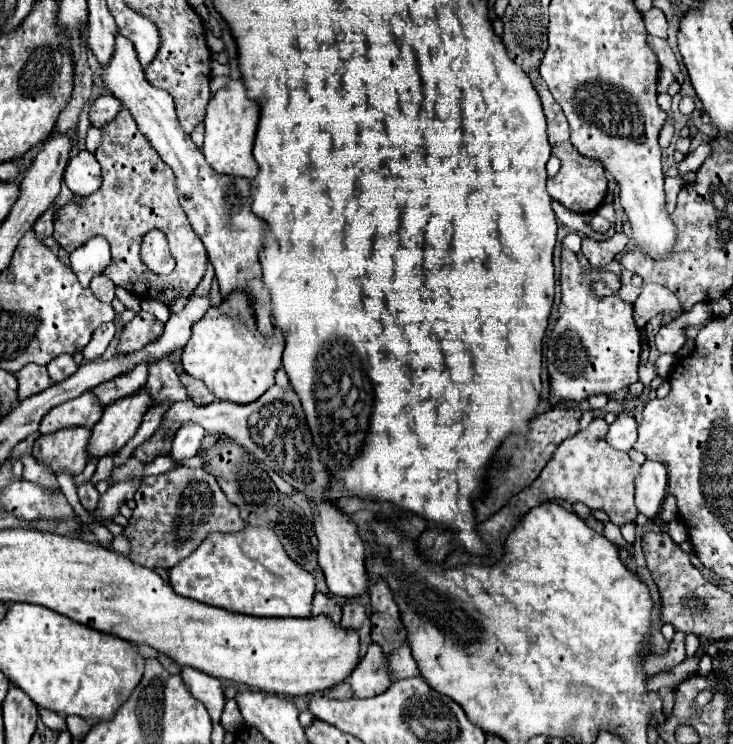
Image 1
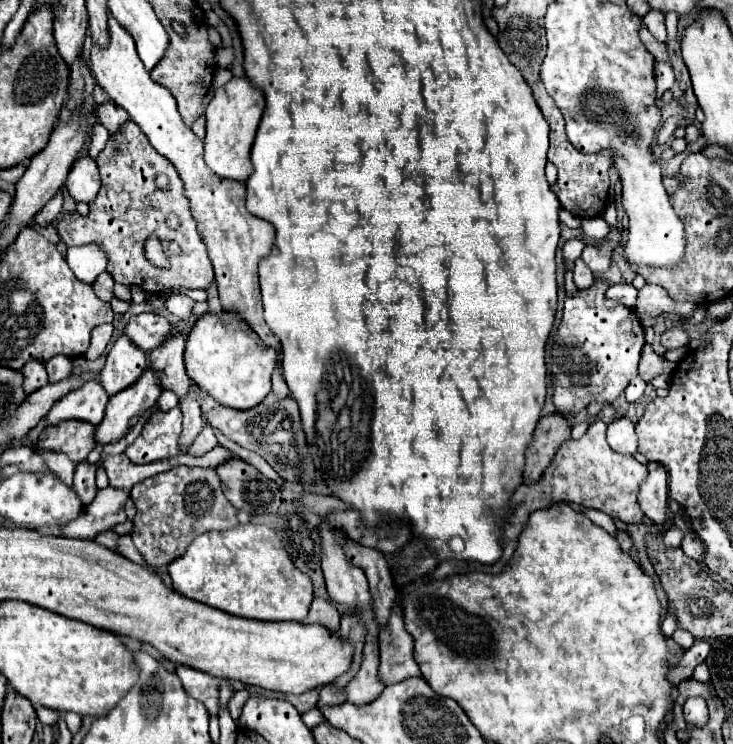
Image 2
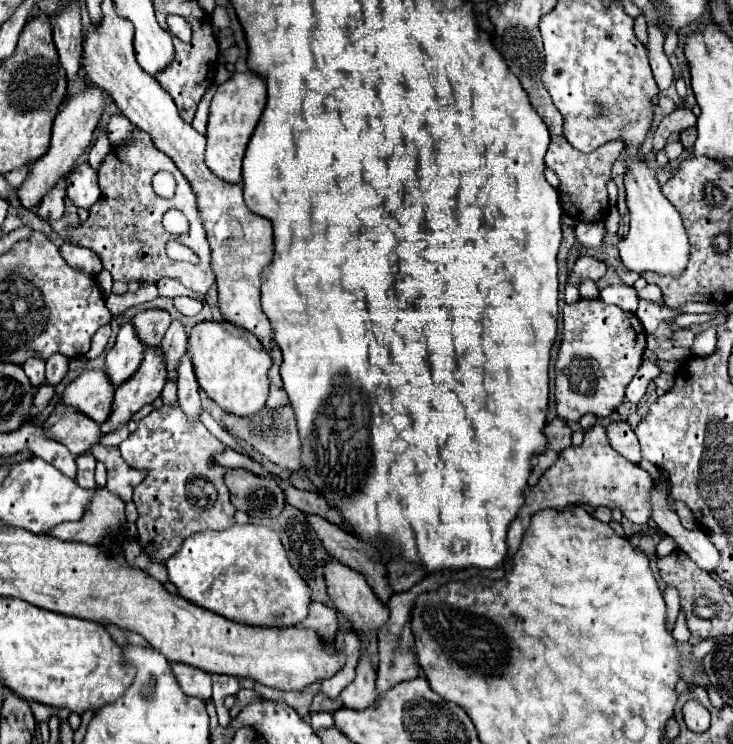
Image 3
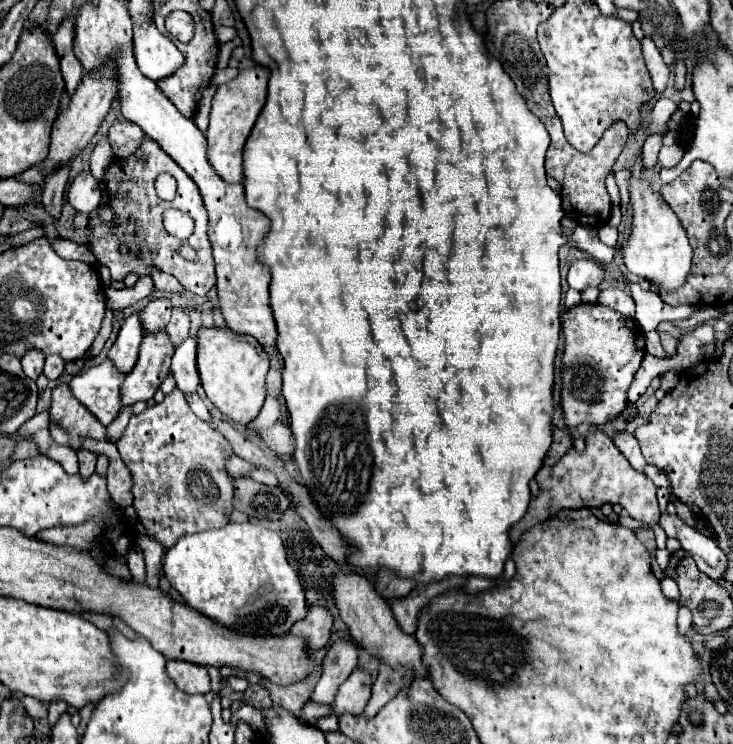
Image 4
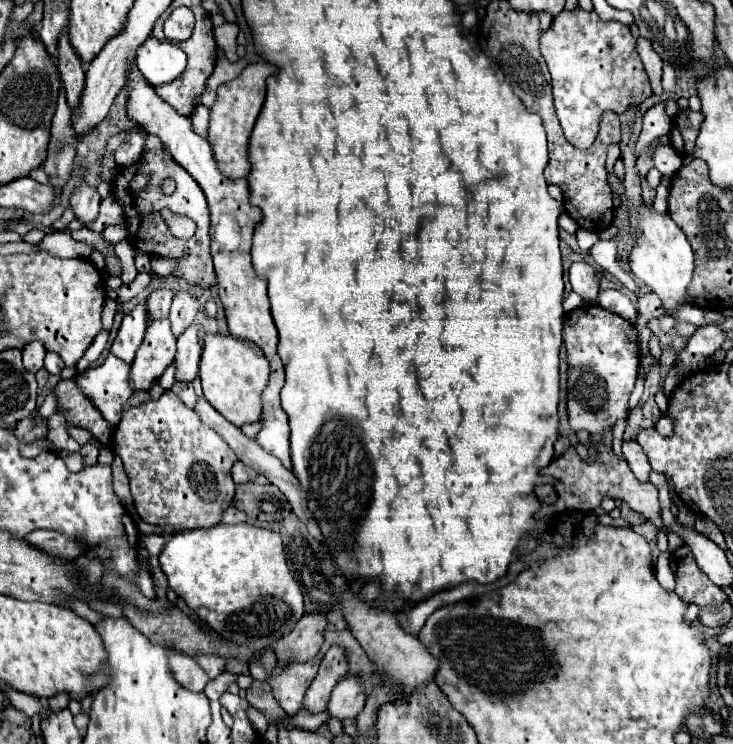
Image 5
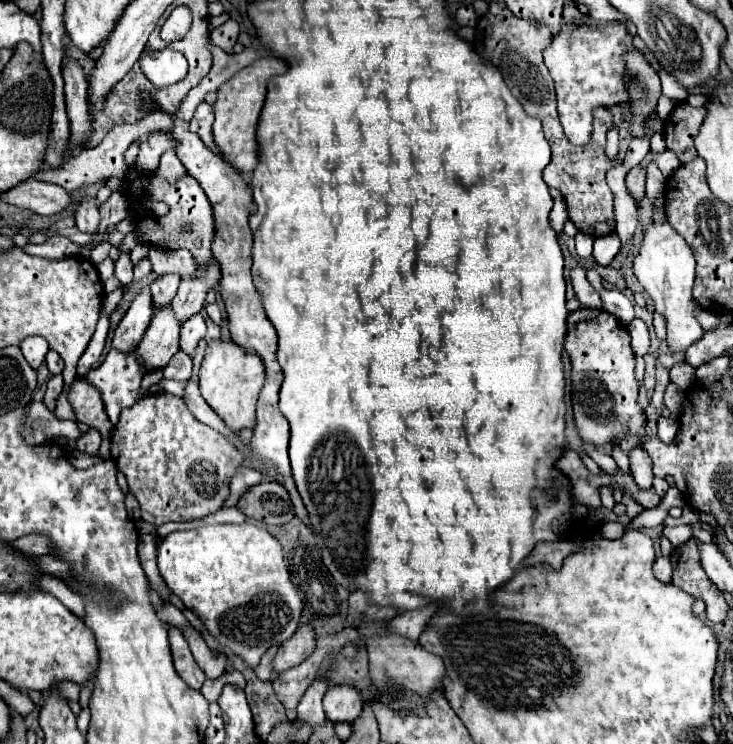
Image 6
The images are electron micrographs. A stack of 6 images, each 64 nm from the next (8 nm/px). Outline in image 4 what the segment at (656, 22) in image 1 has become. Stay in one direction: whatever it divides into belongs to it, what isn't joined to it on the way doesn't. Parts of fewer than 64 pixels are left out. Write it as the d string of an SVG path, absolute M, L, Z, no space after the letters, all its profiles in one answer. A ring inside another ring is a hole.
M642 38L642 56L646 60L646 66L648 66L648 72L652 76L652 82L654 82L654 90L658 94L664 92L666 84L668 84L668 66L664 64L656 44L650 40L650 38Z

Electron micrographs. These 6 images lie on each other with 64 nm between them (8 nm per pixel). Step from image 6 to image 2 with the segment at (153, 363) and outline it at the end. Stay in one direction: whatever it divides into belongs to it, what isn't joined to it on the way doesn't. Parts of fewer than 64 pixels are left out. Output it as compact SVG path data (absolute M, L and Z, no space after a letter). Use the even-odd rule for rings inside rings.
M148 366L130 388L110 396L106 416L102 424L96 426L96 440L102 444L118 442L140 420L140 416L144 416L156 404L160 392L160 378Z

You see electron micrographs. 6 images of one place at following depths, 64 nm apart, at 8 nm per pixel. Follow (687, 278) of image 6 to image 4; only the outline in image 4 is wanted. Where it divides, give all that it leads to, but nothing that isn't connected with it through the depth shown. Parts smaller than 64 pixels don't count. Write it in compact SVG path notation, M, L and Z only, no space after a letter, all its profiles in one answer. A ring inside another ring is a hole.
M644 180L630 182L630 202L634 208L632 234L628 246L622 250L626 268L642 280L658 286L658 290L678 290L686 282L692 266L692 248L688 244L682 224L664 202L664 198L660 194L654 194L650 190L650 184Z

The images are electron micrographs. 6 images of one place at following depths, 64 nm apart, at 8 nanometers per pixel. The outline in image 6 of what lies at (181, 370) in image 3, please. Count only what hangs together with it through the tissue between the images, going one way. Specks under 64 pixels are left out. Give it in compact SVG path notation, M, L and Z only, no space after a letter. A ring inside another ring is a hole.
M202 312L190 316L184 324L182 324L182 334L180 334L180 348L184 352L188 352L190 356L194 356L194 350L200 342L200 338L206 334L206 320L202 316Z

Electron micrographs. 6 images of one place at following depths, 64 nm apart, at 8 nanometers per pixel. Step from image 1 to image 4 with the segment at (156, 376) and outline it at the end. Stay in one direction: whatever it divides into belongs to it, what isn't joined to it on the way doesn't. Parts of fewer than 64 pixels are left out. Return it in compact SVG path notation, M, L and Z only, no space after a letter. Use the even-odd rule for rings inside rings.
M178 306L178 308L172 310L172 318L170 318L166 330L170 332L170 338L172 338L174 346L178 346L190 332L190 318L188 318L188 314L190 314L190 308Z

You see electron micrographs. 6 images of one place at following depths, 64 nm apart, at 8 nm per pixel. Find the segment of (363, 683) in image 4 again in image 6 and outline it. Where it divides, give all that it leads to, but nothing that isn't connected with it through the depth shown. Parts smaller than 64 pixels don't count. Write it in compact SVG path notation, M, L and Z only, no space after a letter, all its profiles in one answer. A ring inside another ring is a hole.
M334 686L324 694L324 710L330 722L352 724L362 712L362 696L352 686Z

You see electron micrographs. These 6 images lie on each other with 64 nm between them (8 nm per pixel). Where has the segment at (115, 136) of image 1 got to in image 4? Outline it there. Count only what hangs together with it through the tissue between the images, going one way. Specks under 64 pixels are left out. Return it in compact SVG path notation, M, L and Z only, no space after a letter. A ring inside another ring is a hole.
M145 135L142 146L130 158L124 158L124 160L116 158L110 164L110 168L106 170L104 182L110 192L108 204L116 210L116 220L114 220L114 226L104 226L100 224L98 214L94 212L90 216L90 246L92 246L94 256L100 260L100 264L104 264L110 270L112 280L124 280L128 272L136 272L138 276L144 276L148 274L148 266L154 266L162 272L172 274L186 290L198 296L206 296L208 290L216 284L216 276L214 276L212 248L210 248L208 234L206 234L208 212L202 204L202 194L198 192L198 186L194 184L194 180L190 180L190 176L186 176L186 172L154 140ZM162 172L172 174L178 182L178 194L170 202L162 200L154 188L154 180ZM166 208L182 210L190 214L190 218L194 218L196 222L194 234L186 240L186 244L190 244L196 250L196 260L186 260L178 254L178 246L182 242L170 236L162 224L162 212ZM118 244L126 244L130 254L122 256L118 252Z

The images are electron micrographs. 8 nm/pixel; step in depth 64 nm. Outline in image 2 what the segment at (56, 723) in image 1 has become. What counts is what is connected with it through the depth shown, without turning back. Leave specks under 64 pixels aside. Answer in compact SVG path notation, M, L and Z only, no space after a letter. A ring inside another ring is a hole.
M36 706L36 714L38 714L38 720L40 720L42 724L48 724L48 726L56 724L56 720L58 720L58 714L56 714L54 710L44 708L44 706Z

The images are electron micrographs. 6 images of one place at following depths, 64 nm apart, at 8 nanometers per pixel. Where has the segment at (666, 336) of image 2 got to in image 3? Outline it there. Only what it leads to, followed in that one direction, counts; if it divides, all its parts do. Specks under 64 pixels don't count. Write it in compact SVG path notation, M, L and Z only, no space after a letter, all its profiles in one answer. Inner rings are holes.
M684 328L684 330L676 330L674 336L672 336L672 340L674 340L674 346L682 346L682 348L690 350L692 344L694 344L694 340L696 340L696 336L694 336L692 330Z

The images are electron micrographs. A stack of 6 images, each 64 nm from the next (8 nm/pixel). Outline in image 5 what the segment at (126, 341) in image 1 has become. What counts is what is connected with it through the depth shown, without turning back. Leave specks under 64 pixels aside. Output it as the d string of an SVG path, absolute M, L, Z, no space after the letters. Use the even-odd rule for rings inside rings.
M162 286L162 288L156 288L150 296L148 296L148 314L150 318L164 318L168 316L168 310L170 310L170 302L172 302L172 290L168 286Z

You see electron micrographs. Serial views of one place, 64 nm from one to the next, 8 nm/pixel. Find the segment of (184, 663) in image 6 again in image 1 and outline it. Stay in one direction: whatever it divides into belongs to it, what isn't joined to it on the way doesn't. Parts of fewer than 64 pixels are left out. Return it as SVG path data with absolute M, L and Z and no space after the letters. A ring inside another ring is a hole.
M184 666L180 670L180 676L186 684L186 688L190 690L190 694L194 694L196 700L200 700L210 718L214 722L220 720L220 714L222 714L222 708L224 708L224 690L222 690L222 682L214 676L208 676L200 670L194 670L194 668L188 668Z

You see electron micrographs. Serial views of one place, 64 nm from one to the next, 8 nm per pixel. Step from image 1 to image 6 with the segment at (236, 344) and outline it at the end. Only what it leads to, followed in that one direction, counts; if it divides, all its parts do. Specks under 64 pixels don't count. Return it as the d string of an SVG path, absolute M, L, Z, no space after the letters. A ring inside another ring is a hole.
M212 342L206 348L206 356L200 368L200 392L206 404L222 416L228 428L240 432L244 428L256 426L256 402L264 386L264 366L256 354L250 354L236 346L234 342Z

